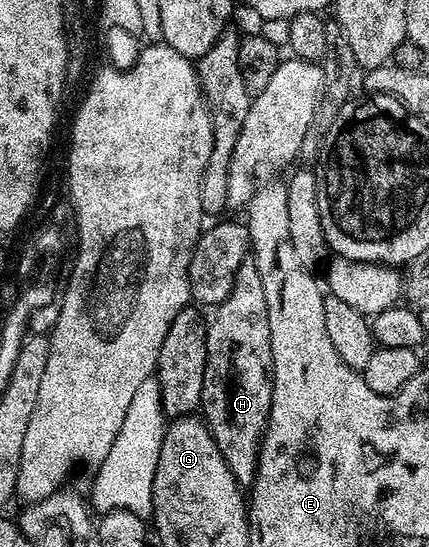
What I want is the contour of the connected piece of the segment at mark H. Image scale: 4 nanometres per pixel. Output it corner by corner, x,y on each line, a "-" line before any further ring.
247,258
240,270
236,270
236,278
232,282
228,298
224,298
224,302
217,305
213,312
214,321
210,320
206,329
207,365
204,366
200,416
206,421
224,462
228,462
228,470
232,470
239,484
250,486
254,483
254,475
258,469
258,445
266,432
274,385
268,302
264,302
264,282
260,282
260,270
256,270
253,259

